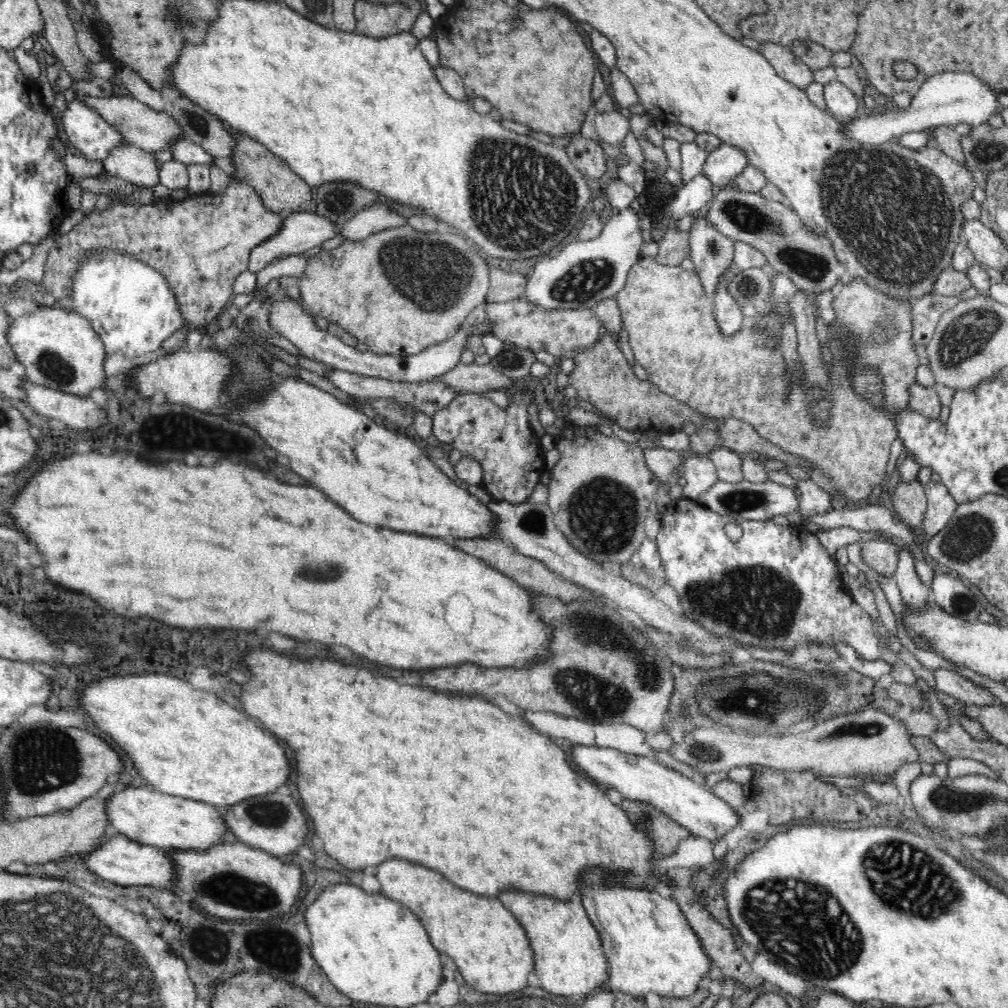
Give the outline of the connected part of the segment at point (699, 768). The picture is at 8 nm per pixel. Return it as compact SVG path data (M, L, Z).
M866 708L864 711L844 714L844 716L837 715L836 718L818 721L813 724L810 730L804 730L796 735L781 735L779 737L767 734L748 734L716 725L697 727L688 734L682 735L681 740L678 740L678 743L673 743L668 752L670 756L674 757L674 760L688 764L690 768L702 774L725 773L727 769L738 768L738 766L760 765L776 770L812 771L817 775L850 776L869 773L889 775L902 764L917 761L917 750L911 743L911 736L912 734L905 730L903 721L897 717Z

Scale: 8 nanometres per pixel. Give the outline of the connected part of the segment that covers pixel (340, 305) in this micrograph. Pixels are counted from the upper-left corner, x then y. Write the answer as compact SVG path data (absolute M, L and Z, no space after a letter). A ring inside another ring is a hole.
M410 224L396 226L396 228L386 228L380 230L376 234L367 236L364 240L352 241L346 240L338 248L321 252L318 256L309 258L306 264L306 272L300 277L299 292L304 309L316 314L318 317L327 319L329 323L336 323L341 326L342 332L351 334L358 338L359 342L364 342L368 346L368 350L379 355L393 354L400 355L415 355L429 346L438 344L448 338L452 338L456 331L462 328L465 324L466 316L478 305L484 304L488 288L490 288L490 266L484 260L484 255L480 254L476 248L468 242L466 237L456 233L440 234L437 231L422 232L412 228Z

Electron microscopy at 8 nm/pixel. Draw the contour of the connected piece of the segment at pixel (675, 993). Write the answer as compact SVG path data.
M596 867L581 874L578 899L598 931L607 960L609 990L635 997L654 992L662 998L684 998L706 978L711 960L674 899L640 887L606 885L602 869Z

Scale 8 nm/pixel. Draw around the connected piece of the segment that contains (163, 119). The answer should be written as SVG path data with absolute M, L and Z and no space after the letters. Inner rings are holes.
M79 93L78 97L74 99L83 102L91 110L101 114L103 120L112 123L122 133L122 137L126 139L128 144L134 145L146 152L164 152L164 150L168 150L172 146L172 142L176 138L180 138L180 136L184 137L184 131L182 131L180 123L173 116L169 116L165 111L155 112L146 106L146 104L139 102L139 100L127 94L112 97L88 97Z

